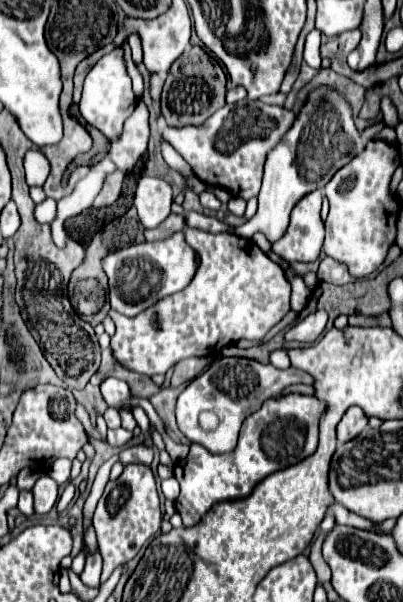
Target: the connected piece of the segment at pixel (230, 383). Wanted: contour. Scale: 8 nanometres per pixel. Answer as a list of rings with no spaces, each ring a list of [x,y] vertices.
[[[220,356],[180,394],[176,404],[178,428],[190,442],[200,444],[214,454],[232,452],[242,422],[254,414],[264,400],[280,394],[290,384],[314,384],[314,378],[296,368],[278,370],[272,364],[260,364],[248,358]]]

